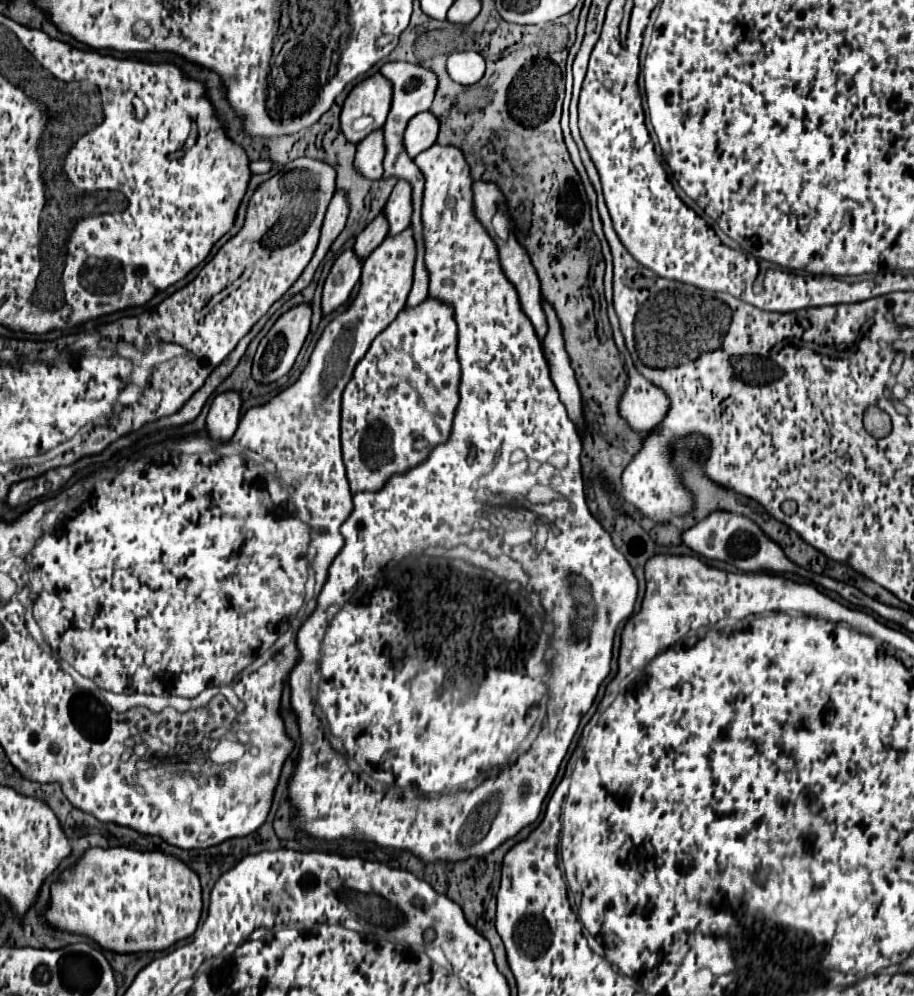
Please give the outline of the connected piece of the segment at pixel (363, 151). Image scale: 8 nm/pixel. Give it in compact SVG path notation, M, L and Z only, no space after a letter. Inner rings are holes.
M371 132L363 142L357 144L355 170L369 178L379 180L383 176L383 132Z

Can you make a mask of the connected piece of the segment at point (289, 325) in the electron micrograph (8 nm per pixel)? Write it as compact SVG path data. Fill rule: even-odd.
M301 304L297 308L291 308L289 312L285 312L273 324L273 328L259 342L259 348L257 348L255 358L253 358L251 376L253 376L253 380L257 384L273 384L293 368L295 358L299 356L301 346L303 346L303 342L305 342L305 338L309 334L309 324L311 324L311 306L305 306L305 304Z

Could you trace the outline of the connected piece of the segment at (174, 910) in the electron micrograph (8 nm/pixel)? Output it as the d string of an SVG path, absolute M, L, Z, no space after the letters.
M95 848L51 886L47 920L55 928L85 934L113 952L165 950L191 936L201 916L199 878L181 860L163 852Z

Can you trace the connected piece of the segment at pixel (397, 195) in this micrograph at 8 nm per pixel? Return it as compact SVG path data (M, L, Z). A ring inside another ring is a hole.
M399 180L397 186L393 188L383 214L389 222L387 236L401 234L407 228L407 224L411 222L411 186L405 180Z

